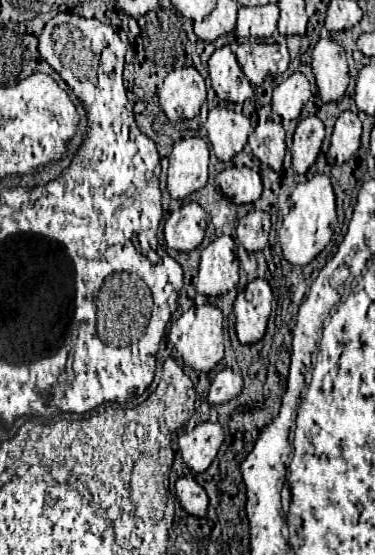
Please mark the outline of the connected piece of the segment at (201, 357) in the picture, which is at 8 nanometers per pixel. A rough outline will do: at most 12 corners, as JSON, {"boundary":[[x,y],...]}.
{"boundary":[[203,302],[169,328],[183,362],[209,372],[223,358],[223,314]]}

